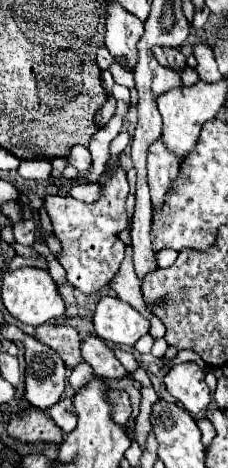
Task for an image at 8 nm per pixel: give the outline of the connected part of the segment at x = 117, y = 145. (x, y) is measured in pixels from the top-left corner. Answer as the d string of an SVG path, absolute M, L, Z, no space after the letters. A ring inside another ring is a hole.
M125 120L123 122L123 128L121 128L121 132L117 134L117 138L111 142L111 160L109 160L109 164L107 164L107 168L111 168L113 166L113 162L115 162L115 158L129 146L129 142L131 142L131 136L129 136L129 122Z

